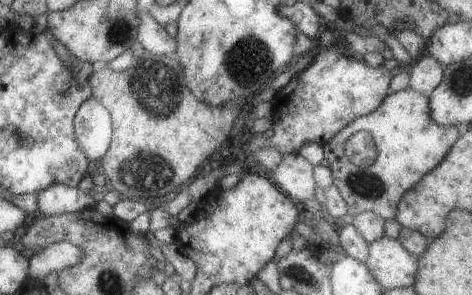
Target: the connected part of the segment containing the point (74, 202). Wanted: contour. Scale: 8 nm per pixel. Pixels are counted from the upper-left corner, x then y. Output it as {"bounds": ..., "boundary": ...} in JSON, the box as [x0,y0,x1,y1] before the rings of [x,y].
{"bounds":[39,183,96,216],"boundary":[[[54,183],[47,189],[40,191],[39,214],[45,216],[58,216],[73,213],[83,208],[95,208],[96,201],[90,194],[85,194],[78,188]]]}

